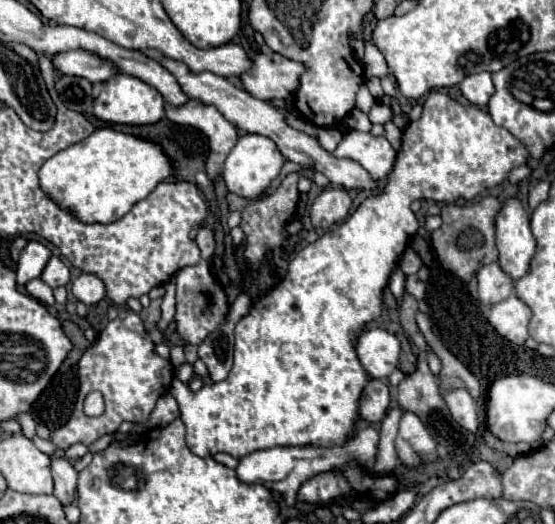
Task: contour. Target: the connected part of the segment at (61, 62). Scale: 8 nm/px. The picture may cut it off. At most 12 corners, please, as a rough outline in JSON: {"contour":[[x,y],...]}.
{"contour":[[84,49],[58,53],[64,75],[102,83],[120,73],[112,61]]}

